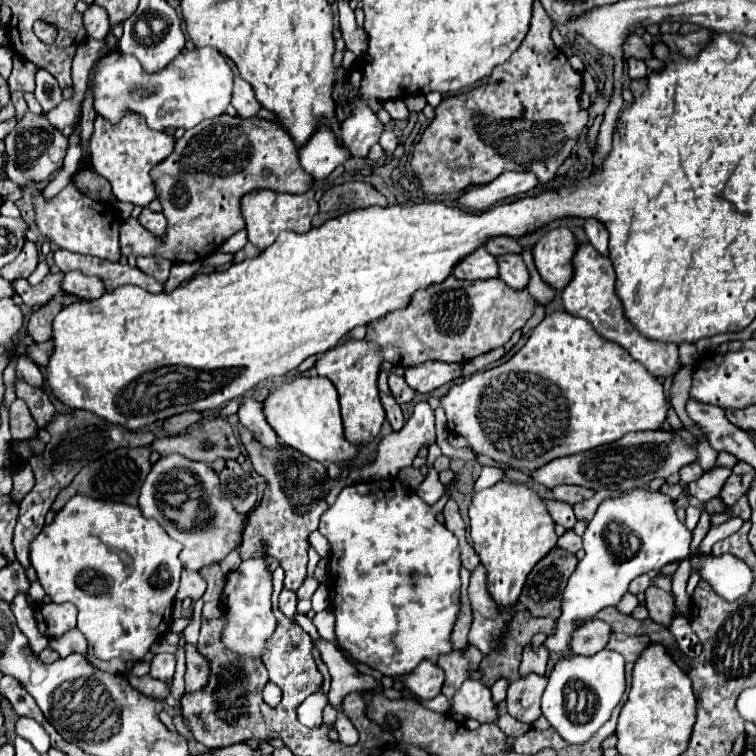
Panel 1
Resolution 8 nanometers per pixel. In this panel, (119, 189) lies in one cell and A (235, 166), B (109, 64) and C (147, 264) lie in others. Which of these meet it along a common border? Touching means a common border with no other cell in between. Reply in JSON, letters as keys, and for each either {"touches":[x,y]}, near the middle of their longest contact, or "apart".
{"A":{"touches":[156,164]},"B":{"touches":[133,112]},"C":"apart"}

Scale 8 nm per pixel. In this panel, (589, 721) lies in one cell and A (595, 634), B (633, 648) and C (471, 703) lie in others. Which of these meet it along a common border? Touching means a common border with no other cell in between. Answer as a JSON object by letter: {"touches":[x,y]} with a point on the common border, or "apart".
{"A":{"touches":[587,655]},"B":{"touches":[616,651]},"C":"apart"}

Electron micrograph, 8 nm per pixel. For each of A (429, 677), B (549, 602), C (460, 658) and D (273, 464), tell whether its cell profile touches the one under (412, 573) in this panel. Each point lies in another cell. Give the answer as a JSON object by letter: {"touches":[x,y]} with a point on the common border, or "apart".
{"A":{"touches":[415,667]},"B":"apart","C":{"touches":[442,654]},"D":{"touches":[320,516]}}

